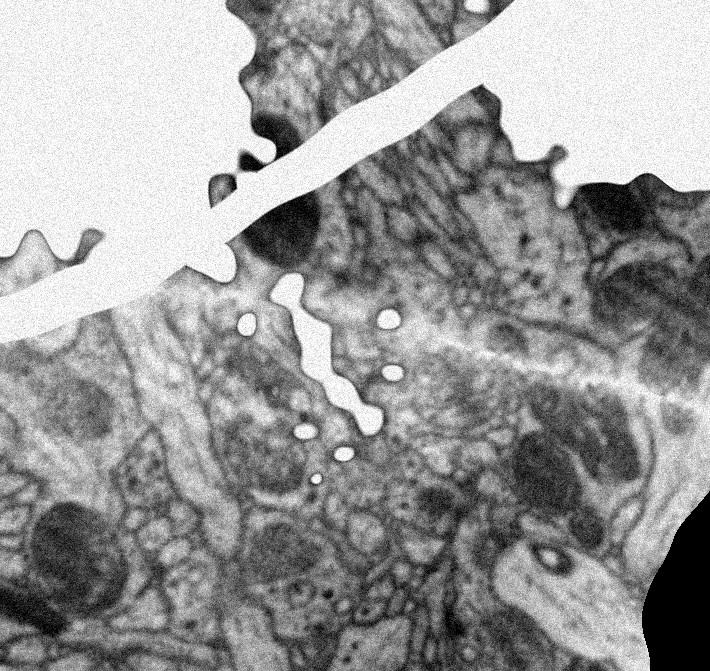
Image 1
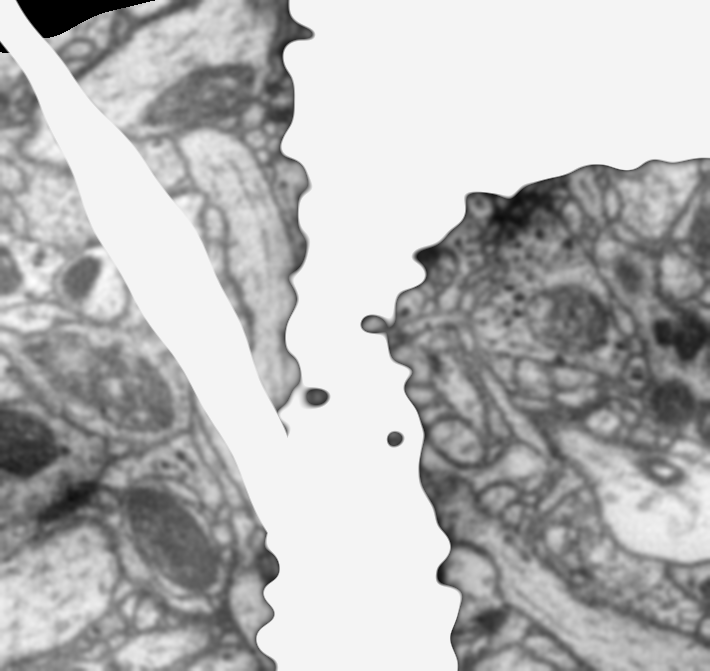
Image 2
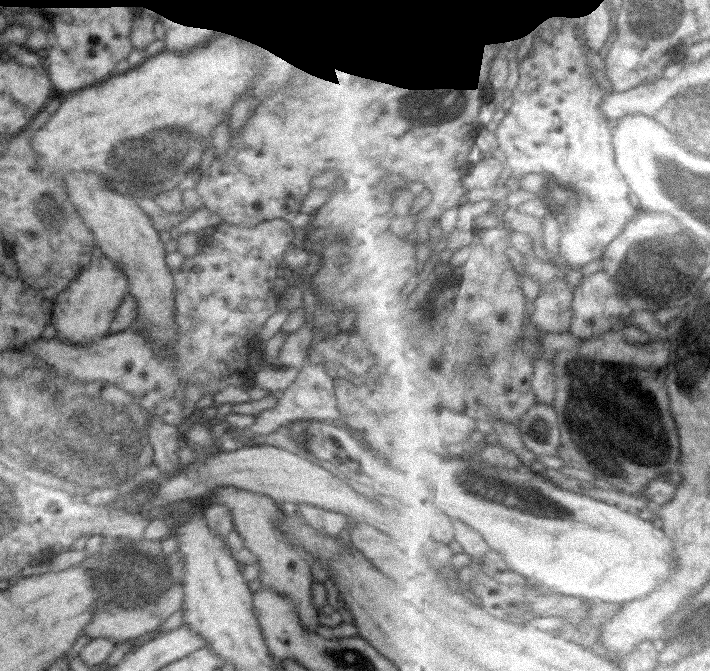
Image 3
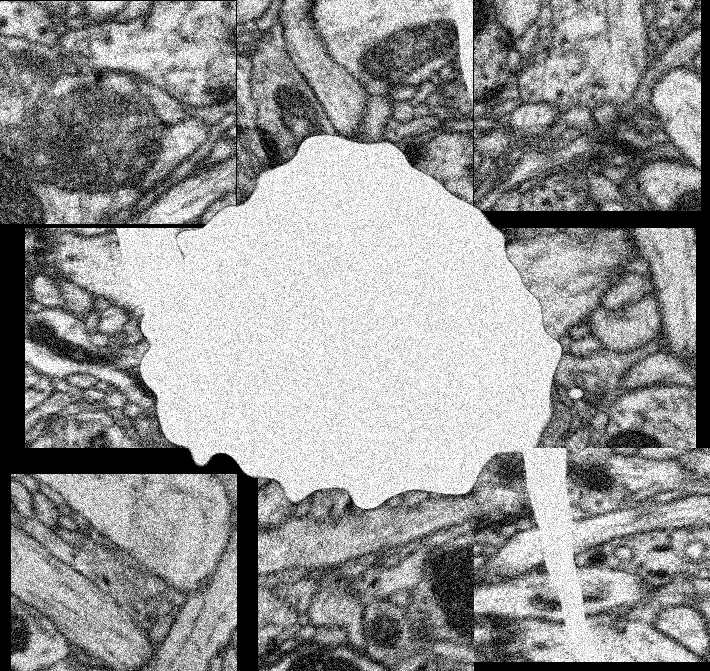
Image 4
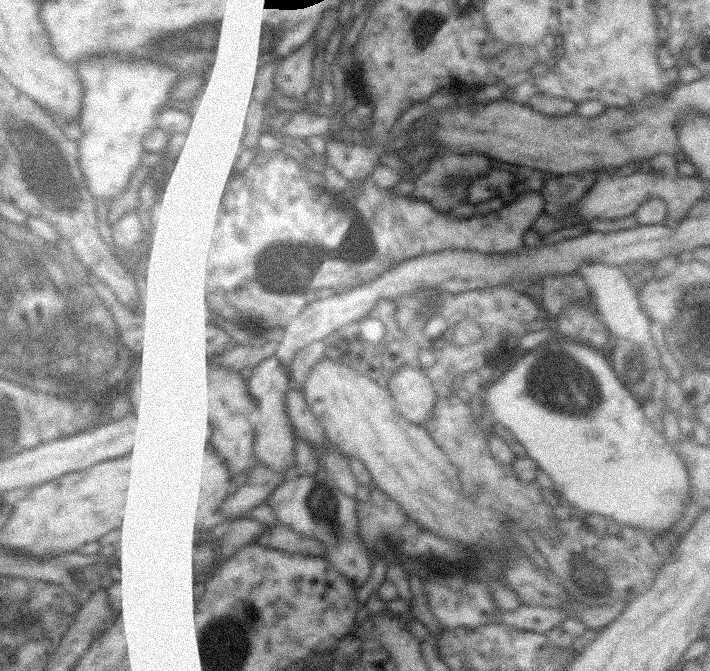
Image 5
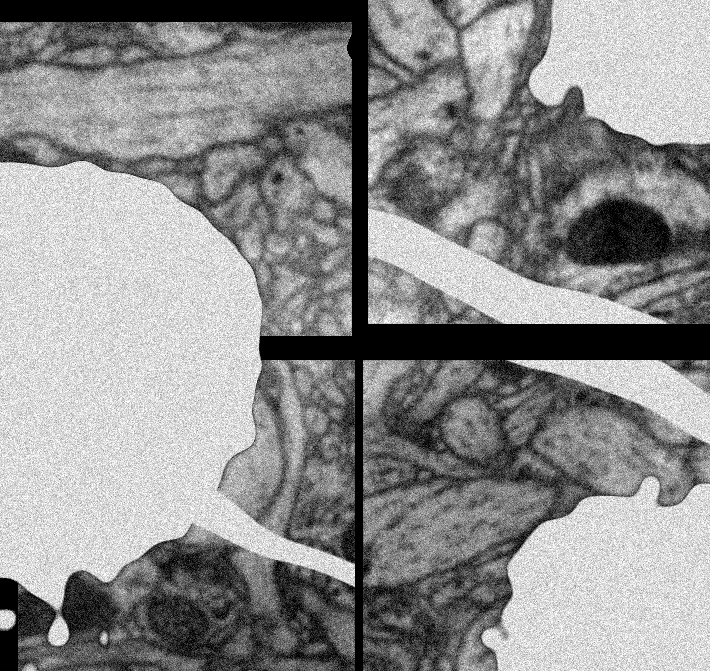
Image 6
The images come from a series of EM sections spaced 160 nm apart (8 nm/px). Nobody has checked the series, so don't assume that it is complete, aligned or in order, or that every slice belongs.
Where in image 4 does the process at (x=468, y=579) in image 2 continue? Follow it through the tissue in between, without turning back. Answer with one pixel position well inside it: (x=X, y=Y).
(x=45, y=338)

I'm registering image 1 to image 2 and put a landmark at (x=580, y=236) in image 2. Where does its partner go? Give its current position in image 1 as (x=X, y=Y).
(x=468, y=316)

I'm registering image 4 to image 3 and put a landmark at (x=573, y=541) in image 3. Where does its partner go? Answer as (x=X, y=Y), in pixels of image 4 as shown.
(x=156, y=507)

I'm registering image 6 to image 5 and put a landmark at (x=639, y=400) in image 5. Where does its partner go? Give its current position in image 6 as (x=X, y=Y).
(x=269, y=391)

